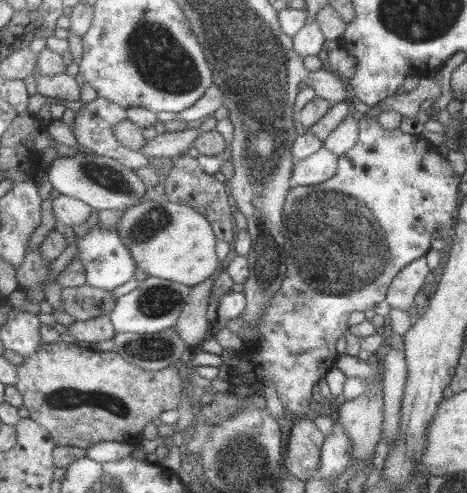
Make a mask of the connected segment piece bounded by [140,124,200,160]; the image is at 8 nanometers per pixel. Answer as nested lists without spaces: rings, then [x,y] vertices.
[[[198,124],[190,125],[183,131],[160,131],[156,137],[148,139],[146,145],[142,145],[140,152],[148,159],[172,160],[192,148],[198,134],[200,134]]]

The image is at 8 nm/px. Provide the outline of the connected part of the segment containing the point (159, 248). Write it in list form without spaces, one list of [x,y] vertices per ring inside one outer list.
[[[146,198],[137,205],[126,208],[116,230],[120,233],[120,239],[122,239],[124,245],[130,249],[137,266],[142,268],[148,276],[168,279],[192,287],[204,282],[206,278],[210,278],[212,272],[216,270],[216,266],[220,263],[216,255],[217,238],[210,221],[203,214],[200,214],[197,209],[170,202],[165,198]]]

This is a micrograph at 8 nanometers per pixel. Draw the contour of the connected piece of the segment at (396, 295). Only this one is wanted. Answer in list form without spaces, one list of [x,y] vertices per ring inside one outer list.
[[[426,257],[416,258],[391,280],[385,300],[392,309],[405,311],[414,309],[414,296],[422,286],[425,287],[433,279],[434,275],[427,265]]]

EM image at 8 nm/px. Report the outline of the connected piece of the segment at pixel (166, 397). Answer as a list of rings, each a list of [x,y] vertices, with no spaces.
[[[64,341],[44,343],[41,350],[38,350],[38,353],[39,354],[36,354],[35,356],[30,356],[29,358],[24,359],[24,362],[19,365],[19,382],[16,386],[25,397],[25,406],[31,412],[31,418],[40,422],[41,426],[47,427],[48,431],[52,434],[52,437],[59,446],[76,446],[78,448],[87,449],[92,446],[92,444],[100,442],[100,440],[114,440],[116,442],[124,443],[132,442],[132,444],[134,444],[134,438],[140,436],[143,428],[148,423],[152,423],[153,420],[158,419],[160,414],[164,411],[178,410],[183,398],[183,380],[182,376],[179,374],[179,366],[170,366],[163,370],[156,371],[143,370],[142,368],[127,362],[122,355],[117,354],[116,352],[89,350]]]

